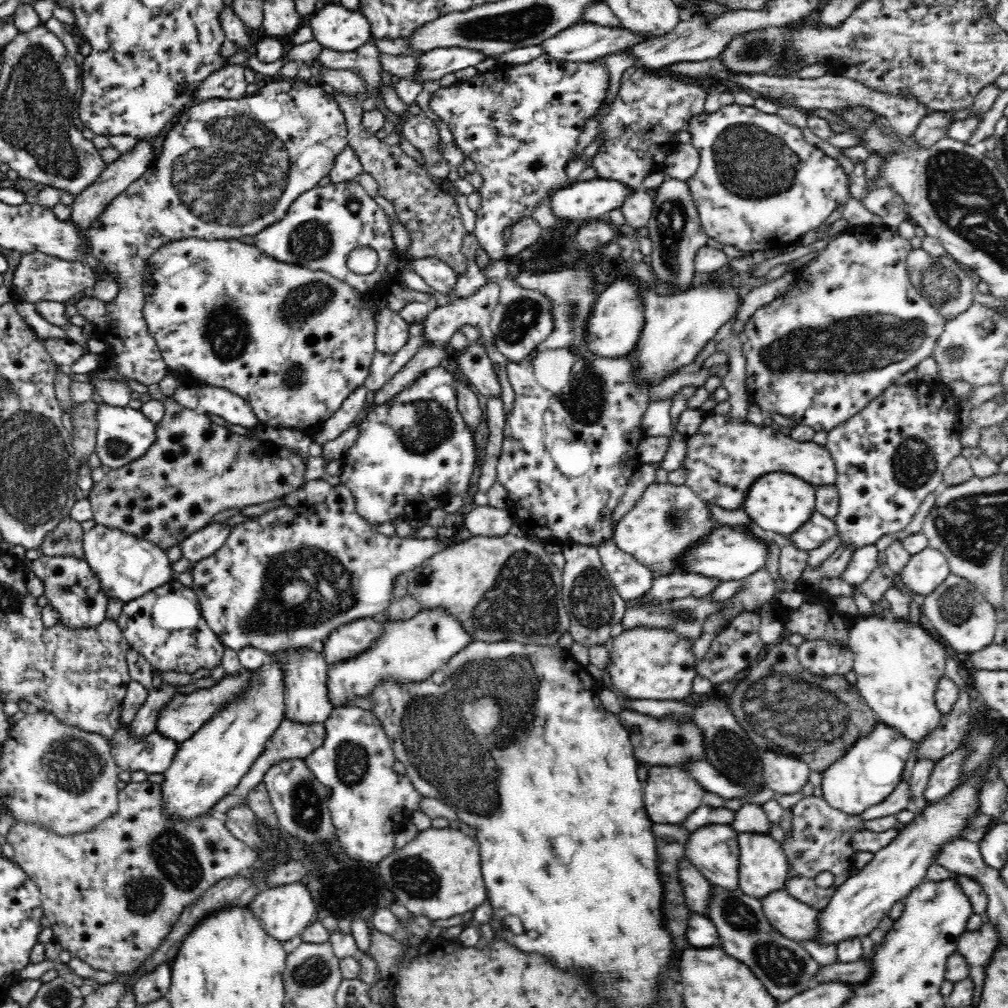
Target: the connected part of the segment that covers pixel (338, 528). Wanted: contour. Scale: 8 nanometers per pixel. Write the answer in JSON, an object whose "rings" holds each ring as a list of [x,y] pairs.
{"rings":[[[339,484],[328,494],[324,503],[304,503],[296,507],[286,505],[265,512],[260,516],[252,517],[246,520],[246,522],[234,524],[226,542],[212,556],[202,558],[202,560],[193,563],[191,568],[193,585],[191,589],[196,593],[196,599],[200,603],[200,611],[202,611],[206,625],[219,637],[220,643],[225,648],[232,648],[234,651],[238,651],[242,647],[252,646],[271,654],[278,652],[278,650],[286,650],[286,648],[302,648],[317,645],[324,641],[335,628],[346,624],[346,622],[352,622],[352,620],[358,620],[358,618],[375,618],[378,614],[384,613],[386,608],[388,608],[388,604],[390,604],[390,600],[393,598],[392,588],[394,588],[396,576],[400,574],[406,575],[410,570],[414,570],[414,568],[420,566],[426,558],[430,558],[432,554],[436,554],[436,552],[440,552],[440,550],[444,550],[447,547],[444,542],[439,542],[435,539],[400,538],[397,535],[386,536],[378,533],[375,525],[370,524],[357,511],[357,501],[353,492],[346,488],[346,486]]]}

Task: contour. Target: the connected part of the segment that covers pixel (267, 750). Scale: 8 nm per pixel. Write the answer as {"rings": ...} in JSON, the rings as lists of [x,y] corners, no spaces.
{"rings":[[[284,717],[284,720],[280,722],[274,734],[270,736],[270,740],[264,744],[264,750],[258,755],[256,760],[253,760],[252,766],[250,766],[248,772],[241,778],[238,786],[214,806],[210,815],[217,815],[218,818],[223,819],[223,814],[230,808],[230,806],[243,802],[243,800],[247,798],[247,794],[251,787],[256,786],[258,782],[263,782],[264,775],[272,764],[276,764],[278,760],[284,760],[284,758],[304,759],[310,752],[312,752],[312,750],[314,750],[314,748],[318,748],[322,742],[324,742],[324,725],[322,725],[322,723],[302,723]]]}

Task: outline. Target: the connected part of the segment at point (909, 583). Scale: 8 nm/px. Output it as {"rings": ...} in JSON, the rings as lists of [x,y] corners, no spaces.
{"rings":[[[928,547],[911,555],[898,576],[898,584],[920,600],[932,594],[950,574],[944,553]]]}

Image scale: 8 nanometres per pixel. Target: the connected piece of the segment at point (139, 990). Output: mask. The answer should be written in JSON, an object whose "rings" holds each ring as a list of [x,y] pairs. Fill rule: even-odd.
{"rings":[[[170,962],[158,967],[156,972],[137,978],[133,983],[132,993],[135,1006],[144,1006],[149,1002],[167,996],[171,982]]]}

